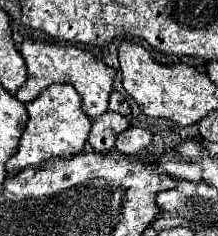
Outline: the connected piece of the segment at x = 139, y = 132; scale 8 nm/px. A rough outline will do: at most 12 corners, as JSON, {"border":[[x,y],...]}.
{"border":[[129,127],[117,137],[115,149],[137,155],[151,143],[151,131]]}

